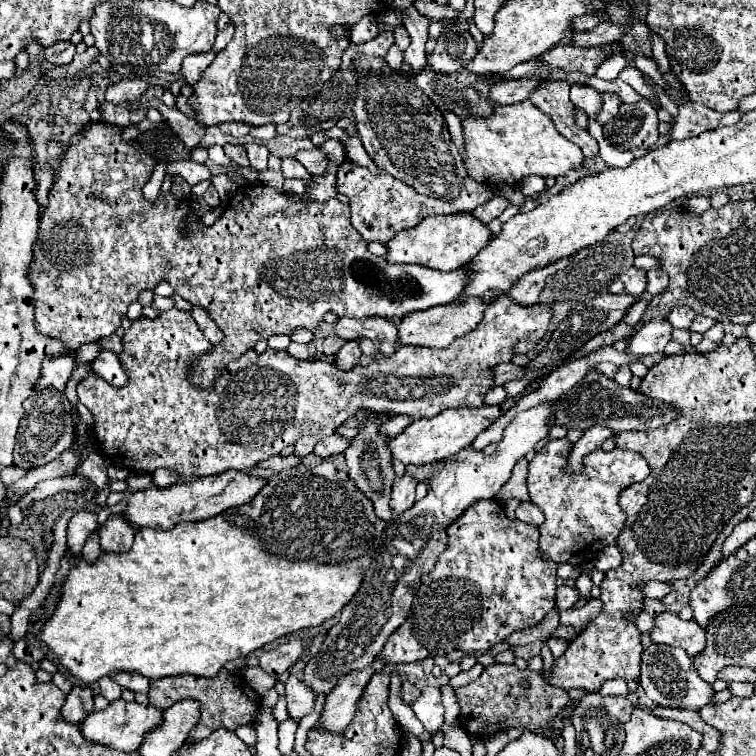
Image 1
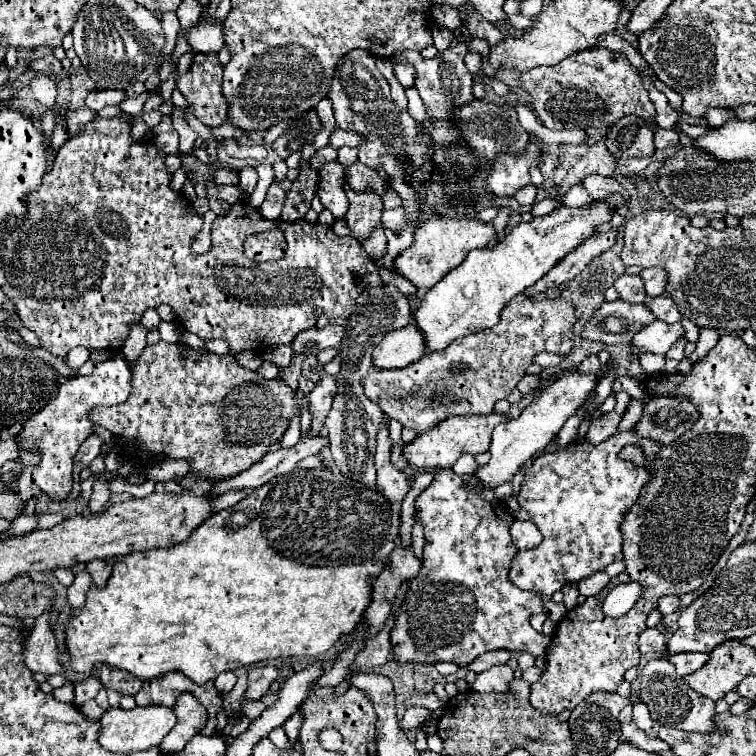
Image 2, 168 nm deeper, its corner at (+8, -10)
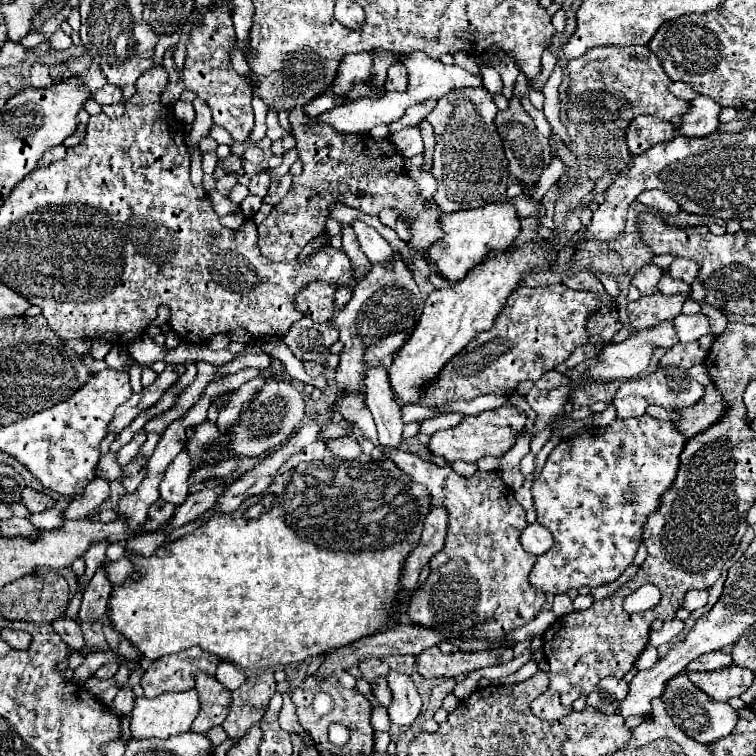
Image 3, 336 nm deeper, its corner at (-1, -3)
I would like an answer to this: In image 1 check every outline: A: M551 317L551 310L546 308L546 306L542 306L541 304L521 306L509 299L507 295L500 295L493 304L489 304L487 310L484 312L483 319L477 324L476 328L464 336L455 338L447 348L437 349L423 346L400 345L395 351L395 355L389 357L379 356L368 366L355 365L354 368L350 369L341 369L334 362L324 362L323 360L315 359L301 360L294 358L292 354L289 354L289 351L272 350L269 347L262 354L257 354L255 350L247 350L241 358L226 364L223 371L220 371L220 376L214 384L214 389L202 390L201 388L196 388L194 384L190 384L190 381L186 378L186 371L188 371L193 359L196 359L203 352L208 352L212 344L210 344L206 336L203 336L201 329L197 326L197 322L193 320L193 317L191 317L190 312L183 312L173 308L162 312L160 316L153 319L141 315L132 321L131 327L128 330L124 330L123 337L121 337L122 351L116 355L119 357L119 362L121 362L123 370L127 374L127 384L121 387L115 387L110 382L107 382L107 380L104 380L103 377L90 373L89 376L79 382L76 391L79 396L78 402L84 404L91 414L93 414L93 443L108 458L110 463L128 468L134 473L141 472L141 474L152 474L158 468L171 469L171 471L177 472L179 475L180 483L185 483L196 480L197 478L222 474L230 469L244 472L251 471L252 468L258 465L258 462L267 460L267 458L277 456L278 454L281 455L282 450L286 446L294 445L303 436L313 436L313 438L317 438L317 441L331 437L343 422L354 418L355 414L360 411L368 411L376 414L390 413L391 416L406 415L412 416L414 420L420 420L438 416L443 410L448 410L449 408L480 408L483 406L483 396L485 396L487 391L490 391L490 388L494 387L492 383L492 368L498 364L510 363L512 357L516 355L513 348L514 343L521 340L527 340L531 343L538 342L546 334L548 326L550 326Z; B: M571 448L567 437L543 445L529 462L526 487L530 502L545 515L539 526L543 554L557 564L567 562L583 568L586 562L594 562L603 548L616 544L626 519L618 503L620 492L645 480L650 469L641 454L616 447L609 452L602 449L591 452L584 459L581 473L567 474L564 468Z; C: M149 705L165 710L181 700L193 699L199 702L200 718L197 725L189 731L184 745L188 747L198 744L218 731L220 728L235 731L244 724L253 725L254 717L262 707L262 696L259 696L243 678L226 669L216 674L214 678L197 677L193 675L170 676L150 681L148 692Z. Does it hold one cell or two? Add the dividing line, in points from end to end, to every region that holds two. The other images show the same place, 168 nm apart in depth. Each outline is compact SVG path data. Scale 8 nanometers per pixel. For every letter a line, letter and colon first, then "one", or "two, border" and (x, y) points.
A: one
B: one
C: one

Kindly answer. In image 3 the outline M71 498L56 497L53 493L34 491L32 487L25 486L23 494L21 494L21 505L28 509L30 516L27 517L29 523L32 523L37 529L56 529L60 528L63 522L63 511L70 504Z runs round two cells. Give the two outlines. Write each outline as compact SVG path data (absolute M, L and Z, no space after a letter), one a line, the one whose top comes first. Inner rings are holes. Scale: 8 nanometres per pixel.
M25 486L21 494L21 505L28 509L30 514L37 514L46 510L53 510L56 507L56 495L53 493L34 491L32 487Z
M58 497L56 507L53 510L46 510L37 514L31 514L27 517L29 523L32 523L37 529L56 529L60 528L63 522L63 511L70 504L71 498Z

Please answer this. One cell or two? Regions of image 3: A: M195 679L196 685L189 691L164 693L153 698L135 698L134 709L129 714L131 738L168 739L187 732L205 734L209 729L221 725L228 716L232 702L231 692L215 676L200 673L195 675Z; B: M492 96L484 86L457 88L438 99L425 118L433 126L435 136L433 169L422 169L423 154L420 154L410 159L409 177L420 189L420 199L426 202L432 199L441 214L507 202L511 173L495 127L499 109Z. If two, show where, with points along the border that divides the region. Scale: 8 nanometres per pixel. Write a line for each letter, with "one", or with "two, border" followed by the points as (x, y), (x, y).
A: two, border (193, 688), (199, 701), (199, 710), (189, 727), (190, 731)
B: two, border (431, 170), (431, 174), (436, 182), (432, 198)

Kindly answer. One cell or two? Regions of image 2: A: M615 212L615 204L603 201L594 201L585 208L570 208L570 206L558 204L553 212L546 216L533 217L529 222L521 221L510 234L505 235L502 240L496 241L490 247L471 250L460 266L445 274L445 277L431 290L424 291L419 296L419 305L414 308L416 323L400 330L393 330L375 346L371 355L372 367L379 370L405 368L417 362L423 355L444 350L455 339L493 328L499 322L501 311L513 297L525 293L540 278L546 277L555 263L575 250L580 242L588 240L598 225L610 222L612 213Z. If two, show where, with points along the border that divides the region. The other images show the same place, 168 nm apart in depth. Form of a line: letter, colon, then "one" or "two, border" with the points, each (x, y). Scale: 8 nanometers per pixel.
A: two, border (416, 324), (416, 327), (422, 334), (424, 354)

